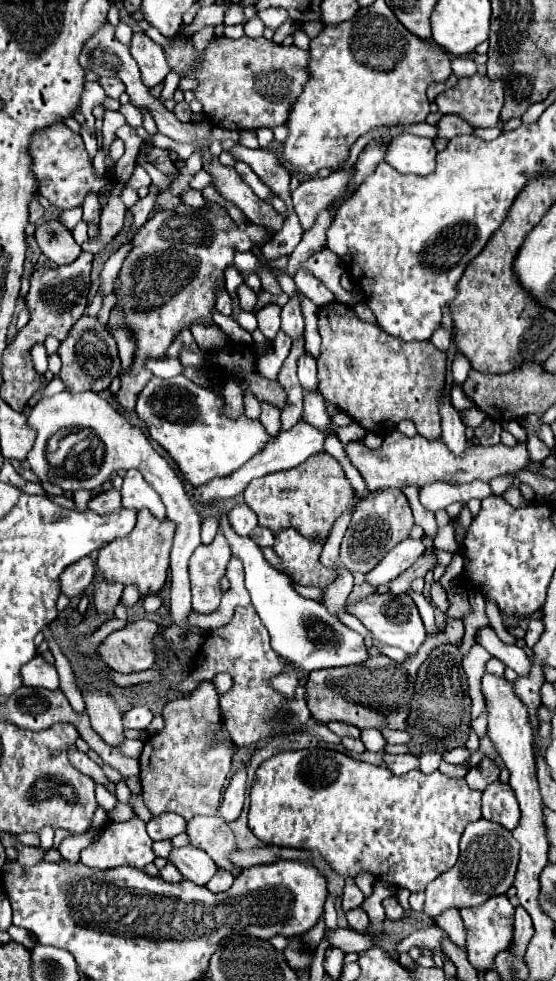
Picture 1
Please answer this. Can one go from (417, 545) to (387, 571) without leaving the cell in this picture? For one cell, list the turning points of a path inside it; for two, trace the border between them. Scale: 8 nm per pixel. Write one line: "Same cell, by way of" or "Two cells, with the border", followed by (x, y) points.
Same cell, by way of (402, 556)

